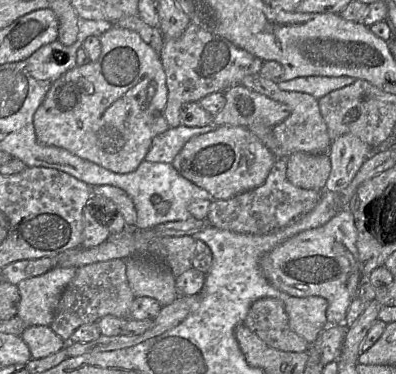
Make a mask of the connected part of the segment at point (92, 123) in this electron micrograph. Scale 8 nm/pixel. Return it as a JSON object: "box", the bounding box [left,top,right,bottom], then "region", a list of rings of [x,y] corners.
{"box":[33,26,170,174],"region":[[[113,26],[99,36],[99,40],[101,43],[101,53],[96,61],[89,61],[82,66],[75,66],[61,75],[51,85],[43,102],[37,108],[33,116],[36,139],[43,145],[63,148],[82,159],[91,161],[112,172],[119,174],[131,173],[145,160],[145,156],[151,147],[153,139],[170,128],[164,115],[168,96],[166,75],[158,53],[144,42],[138,33],[129,29]]]}

